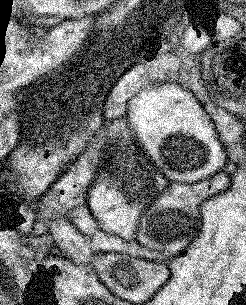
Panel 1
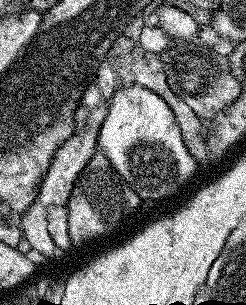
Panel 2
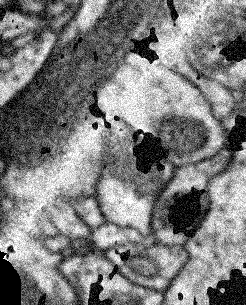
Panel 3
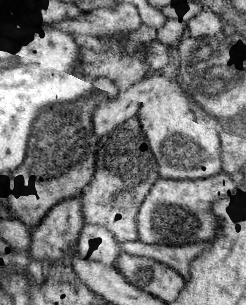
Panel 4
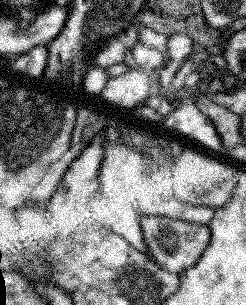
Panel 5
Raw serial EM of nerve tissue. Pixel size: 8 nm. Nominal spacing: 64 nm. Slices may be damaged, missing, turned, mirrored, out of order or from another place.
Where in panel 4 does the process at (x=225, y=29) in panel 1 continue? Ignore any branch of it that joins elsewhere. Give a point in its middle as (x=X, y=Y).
(x=206, y=23)

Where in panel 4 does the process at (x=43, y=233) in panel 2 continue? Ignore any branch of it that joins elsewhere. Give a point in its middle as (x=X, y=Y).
(x=104, y=280)

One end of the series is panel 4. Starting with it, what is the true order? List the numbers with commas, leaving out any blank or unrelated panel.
4, 5, 1, 3, 2

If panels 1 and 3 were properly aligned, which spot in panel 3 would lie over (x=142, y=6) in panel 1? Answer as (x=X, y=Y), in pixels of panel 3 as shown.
(x=108, y=15)

